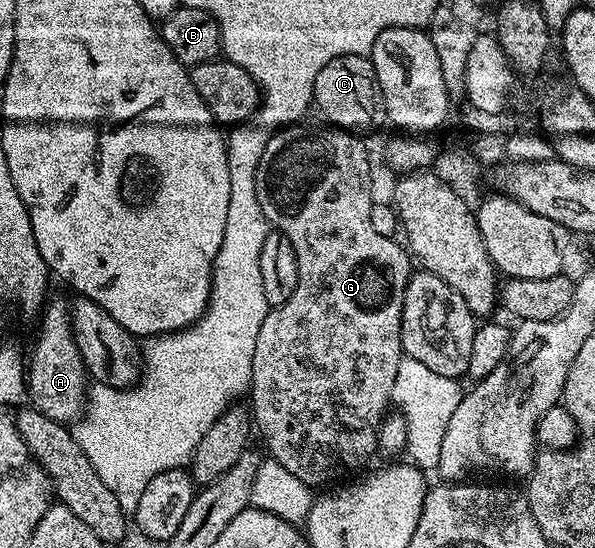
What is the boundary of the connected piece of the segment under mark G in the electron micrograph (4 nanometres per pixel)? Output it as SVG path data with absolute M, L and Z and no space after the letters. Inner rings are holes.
M292 125L284 127L268 138L265 149L261 153L261 161L257 169L257 201L261 201L261 213L265 213L268 224L281 232L293 245L293 253L299 266L297 289L289 301L279 307L268 310L265 321L261 325L261 333L257 333L257 349L253 353L253 369L251 370L250 414L254 426L263 434L263 443L267 446L267 455L284 466L294 477L306 483L311 489L318 483L327 483L346 471L355 471L379 446L379 426L388 414L395 394L397 381L397 365L403 358L401 345L401 313L407 282L413 274L413 259L405 250L402 242L381 237L373 229L373 220L369 217L373 196L371 196L371 159L367 156L367 147L358 134L343 131L339 127L303 127Z

